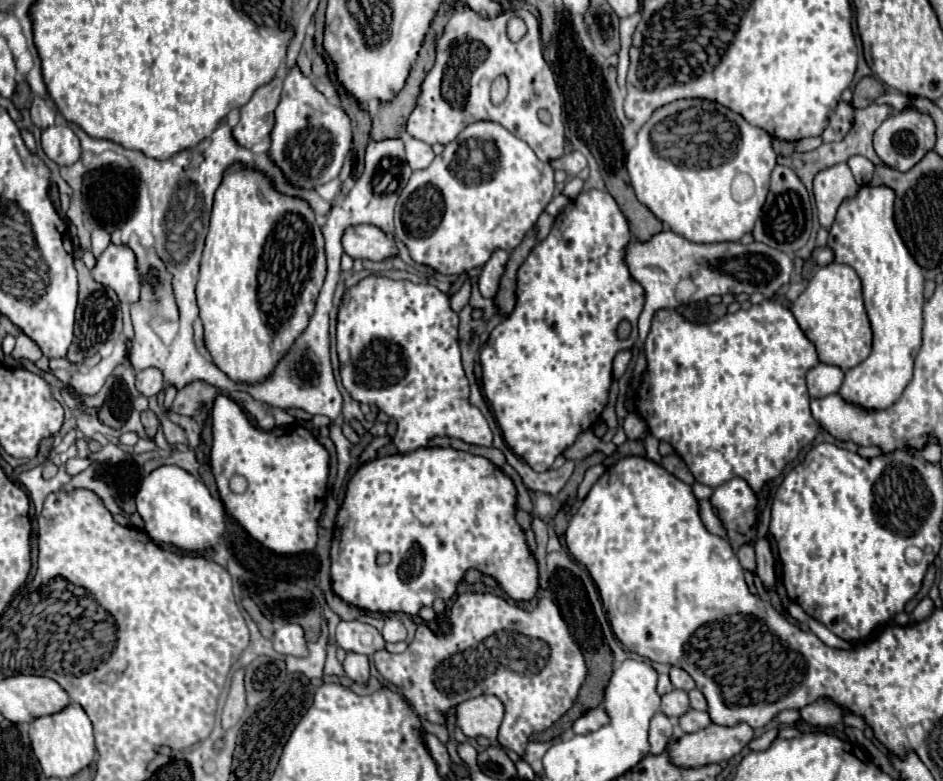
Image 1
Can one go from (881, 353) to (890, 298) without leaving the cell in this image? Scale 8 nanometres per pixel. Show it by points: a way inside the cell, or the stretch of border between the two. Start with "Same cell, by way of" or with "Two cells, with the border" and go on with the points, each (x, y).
Same cell, by way of (894, 322), (894, 301)

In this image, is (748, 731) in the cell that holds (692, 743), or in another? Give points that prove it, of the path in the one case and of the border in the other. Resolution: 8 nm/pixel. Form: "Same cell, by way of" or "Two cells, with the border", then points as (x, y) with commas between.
Same cell, by way of (720, 737)

